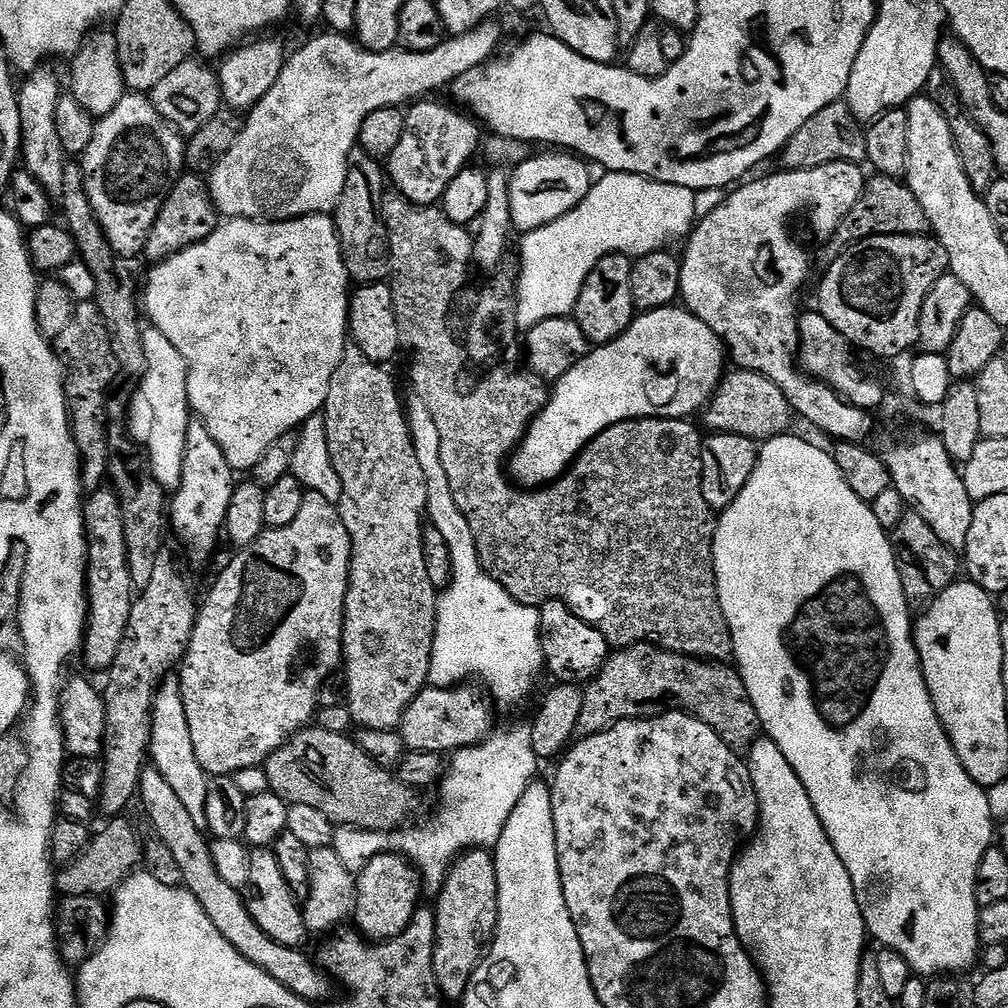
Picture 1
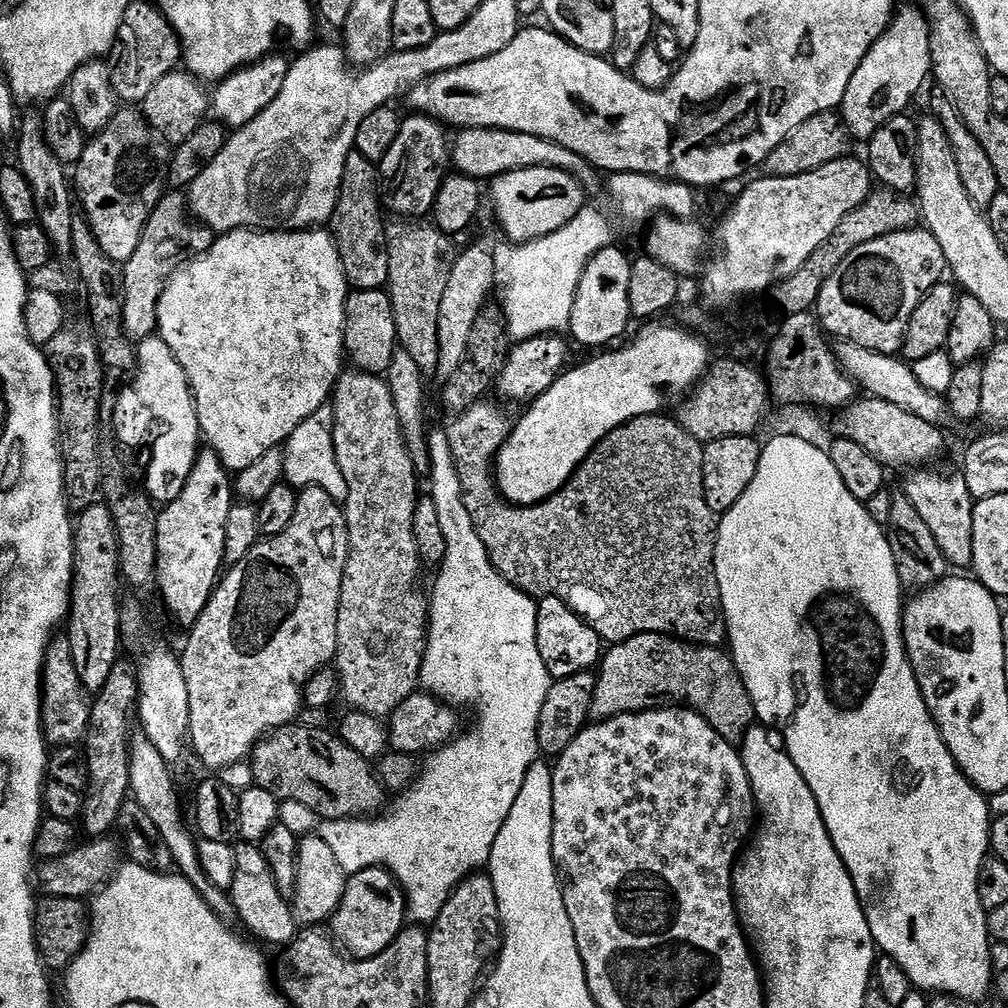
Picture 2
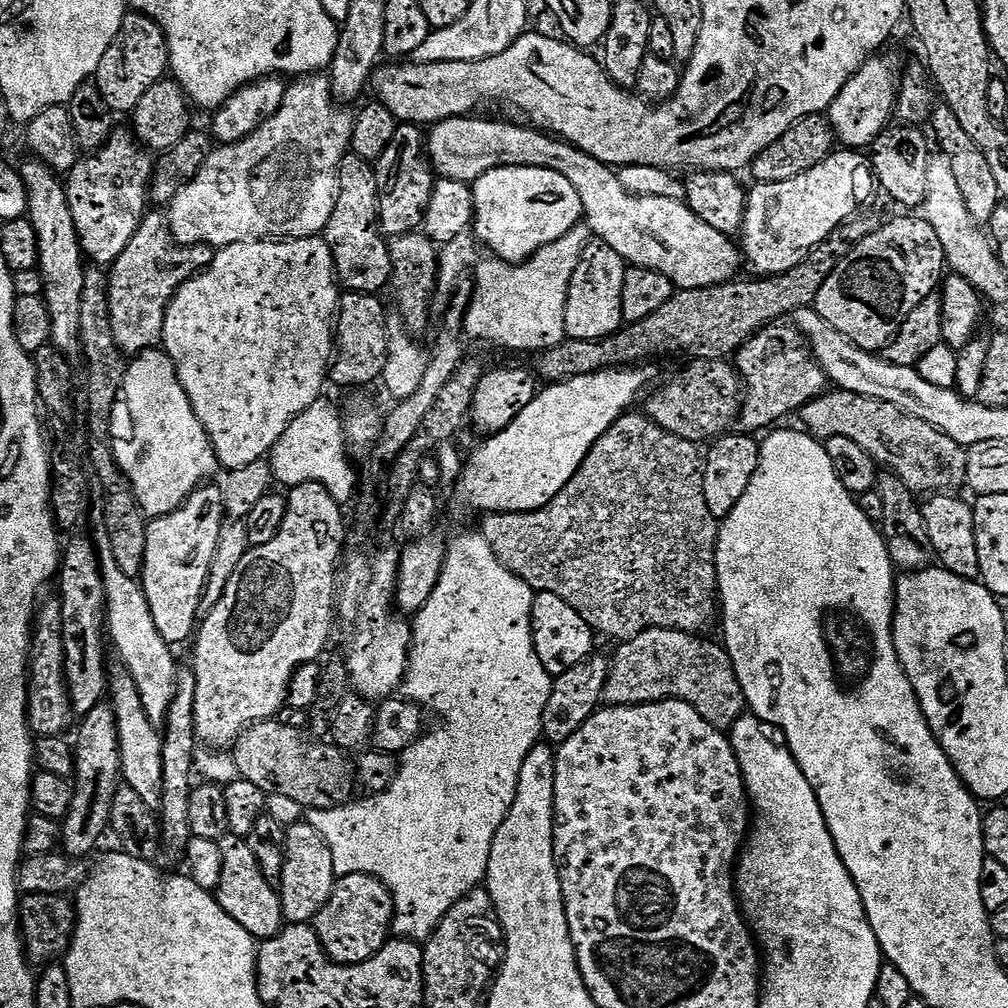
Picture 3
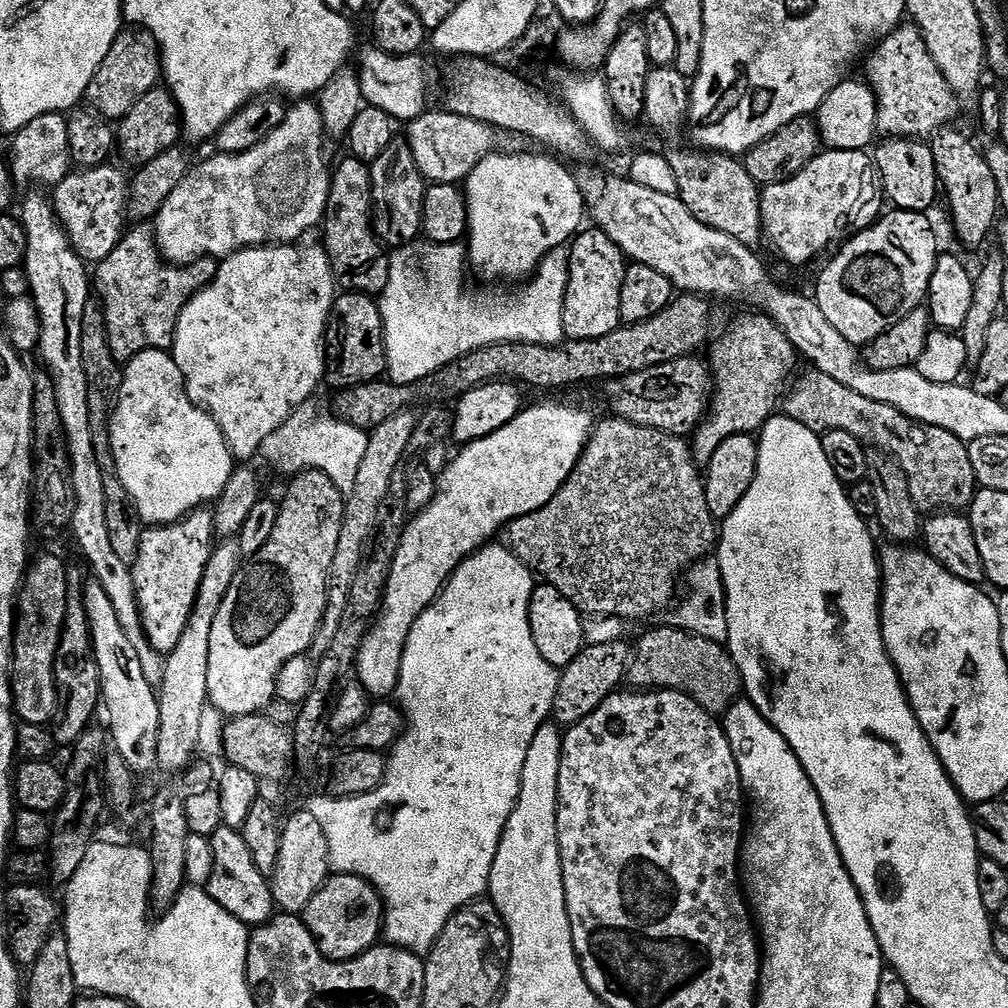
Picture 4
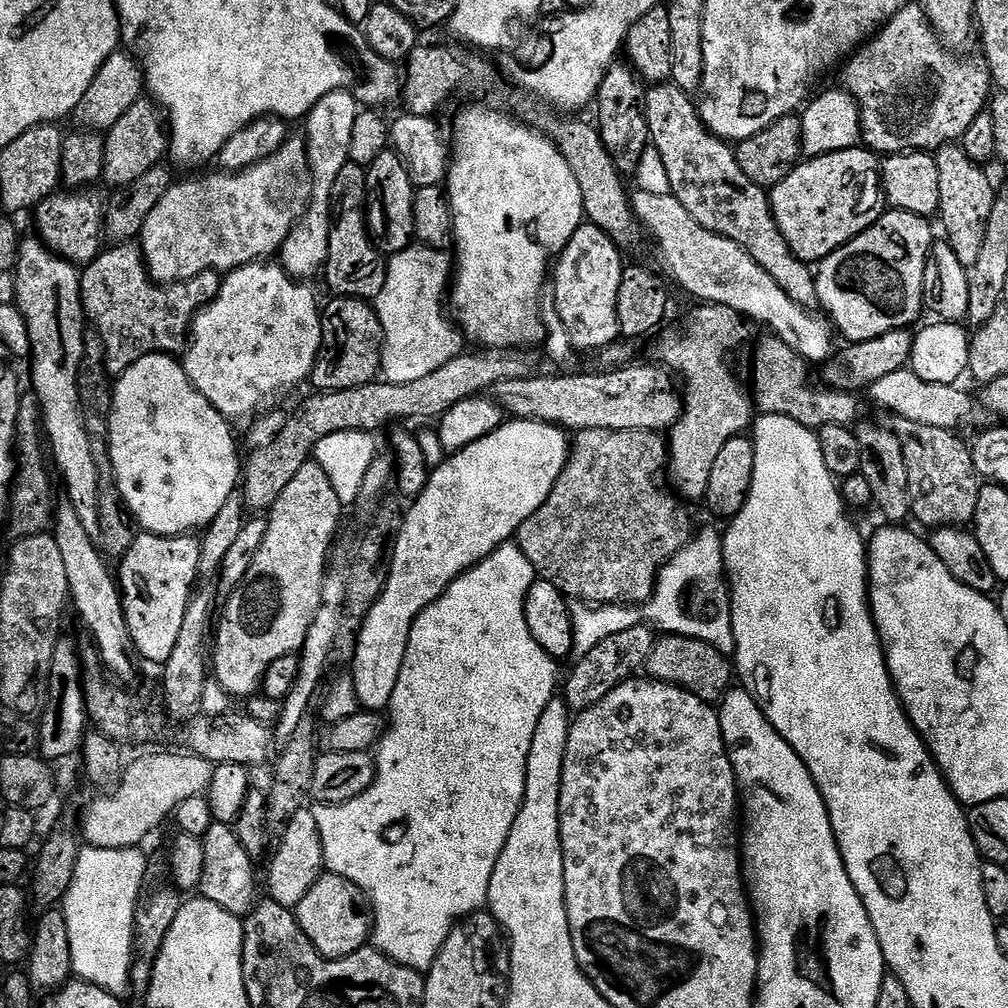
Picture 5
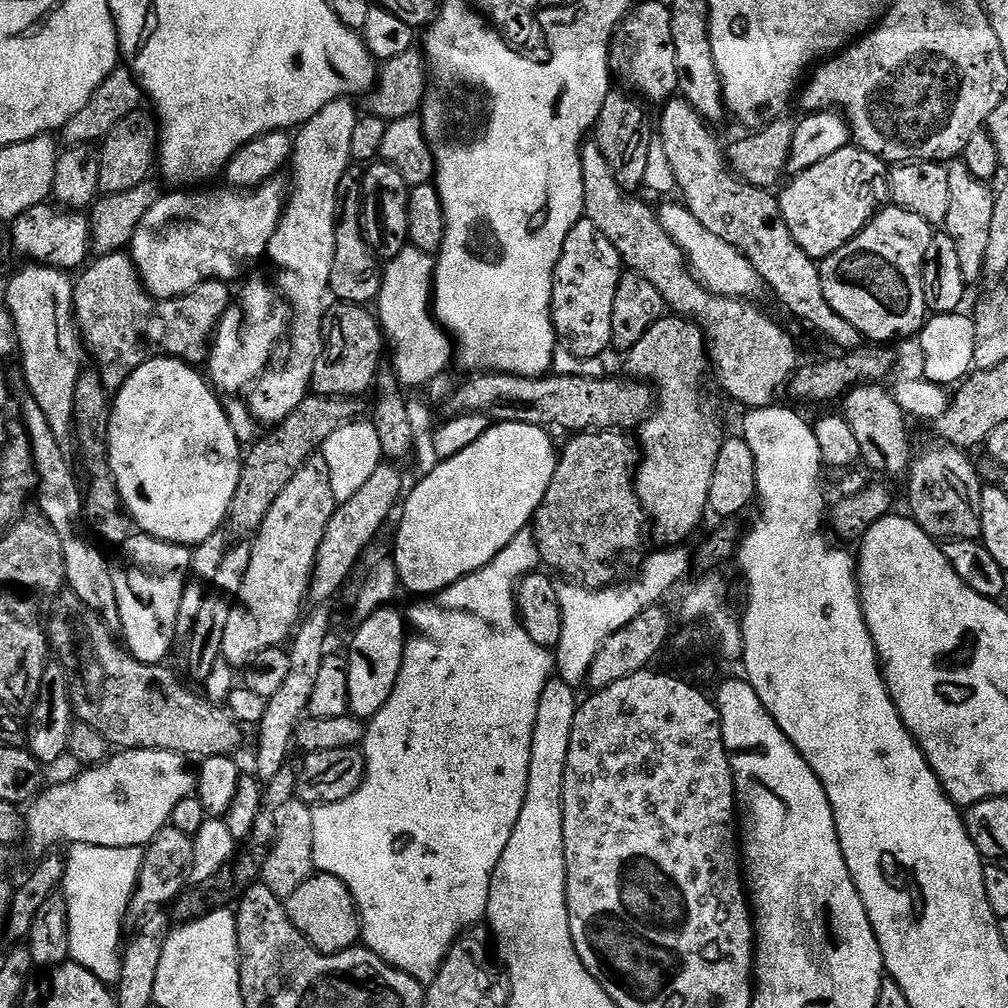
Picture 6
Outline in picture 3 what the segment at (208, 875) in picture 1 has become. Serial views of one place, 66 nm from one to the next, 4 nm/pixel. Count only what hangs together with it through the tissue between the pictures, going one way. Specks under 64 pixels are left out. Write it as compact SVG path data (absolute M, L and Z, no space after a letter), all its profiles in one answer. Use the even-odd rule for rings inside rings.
M113 663L108 673L108 692L110 703L116 715L118 730L118 746L120 747L120 775L123 783L130 786L142 797L142 802L152 809L159 809L164 783L162 782L162 739L161 729L150 718L146 718L146 710L142 706L142 698L138 696L136 683L124 664Z

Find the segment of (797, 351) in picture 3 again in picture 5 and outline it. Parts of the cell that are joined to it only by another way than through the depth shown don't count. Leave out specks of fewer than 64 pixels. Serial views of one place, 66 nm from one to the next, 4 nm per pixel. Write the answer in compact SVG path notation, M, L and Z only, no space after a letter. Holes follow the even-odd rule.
M704 304L696 307L700 308L694 309L685 318L684 328L665 327L659 333L661 336L660 341L656 344L657 357L655 356L655 359L663 367L671 370L682 381L684 410L666 436L668 445L666 476L667 479L672 479L671 487L688 502L703 501L707 497L710 486L710 470L714 470L714 461L717 460L718 453L722 451L722 446L726 446L726 442L730 442L730 438L747 433L754 423L753 397L746 391L745 385L743 388L736 381L736 376L732 373L731 366L728 365L728 348L740 348L752 336L751 330L748 329L749 321L739 312L730 310L730 306Z

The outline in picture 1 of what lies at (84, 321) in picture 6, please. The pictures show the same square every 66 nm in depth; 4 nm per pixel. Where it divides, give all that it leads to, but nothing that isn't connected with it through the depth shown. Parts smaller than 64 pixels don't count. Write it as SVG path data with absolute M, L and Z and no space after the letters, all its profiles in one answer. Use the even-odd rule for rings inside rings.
M185 174L170 190L144 247L152 262L159 262L210 238L218 223L218 213L208 192L208 181L200 174Z

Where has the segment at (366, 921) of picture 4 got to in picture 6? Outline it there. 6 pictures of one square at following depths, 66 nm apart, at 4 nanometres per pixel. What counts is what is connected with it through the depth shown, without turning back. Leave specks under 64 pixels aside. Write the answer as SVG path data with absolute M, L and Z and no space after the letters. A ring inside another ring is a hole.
M325 872L309 876L286 901L290 922L309 942L326 956L357 947L360 935L360 911L356 908L350 890L338 878Z

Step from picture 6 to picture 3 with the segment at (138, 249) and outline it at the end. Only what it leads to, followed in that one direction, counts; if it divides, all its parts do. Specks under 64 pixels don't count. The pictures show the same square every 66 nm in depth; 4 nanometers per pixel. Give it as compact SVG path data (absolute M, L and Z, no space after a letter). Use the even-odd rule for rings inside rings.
M309 74L289 83L282 98L282 106L261 128L254 130L254 134L250 134L233 144L222 144L213 147L210 158L206 158L202 170L198 170L198 174L194 174L192 181L186 186L182 186L182 190L178 190L178 194L166 208L168 225L174 239L179 244L208 244L212 248L219 250L243 240L282 240L285 238L301 240L307 236L320 236L327 226L327 222L330 221L330 216L335 208L335 200L338 198L339 163L342 162L343 156L350 152L352 142L352 121L354 116L351 111L348 113L344 108L347 107L333 98L332 85L327 75Z

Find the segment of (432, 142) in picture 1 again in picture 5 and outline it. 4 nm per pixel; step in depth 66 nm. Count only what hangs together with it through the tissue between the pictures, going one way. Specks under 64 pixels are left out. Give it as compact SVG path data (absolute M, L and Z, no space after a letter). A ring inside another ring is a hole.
M394 150L378 154L372 164L367 165L367 228L376 251L385 257L398 254L414 243L414 198L416 188L402 158Z

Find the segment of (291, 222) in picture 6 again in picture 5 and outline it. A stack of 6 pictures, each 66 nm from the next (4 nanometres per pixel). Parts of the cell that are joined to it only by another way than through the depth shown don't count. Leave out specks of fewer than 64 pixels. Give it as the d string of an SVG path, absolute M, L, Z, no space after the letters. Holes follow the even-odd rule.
M337 88L318 106L314 106L306 117L308 132L308 161L312 171L312 203L304 211L304 216L292 228L286 238L284 247L278 253L279 263L287 269L291 276L297 278L312 278L316 271L323 269L328 263L328 243L332 224L332 187L338 179L338 174L349 162L350 142L354 135L354 124L358 122L358 114L362 106L357 102L356 95L347 88Z

